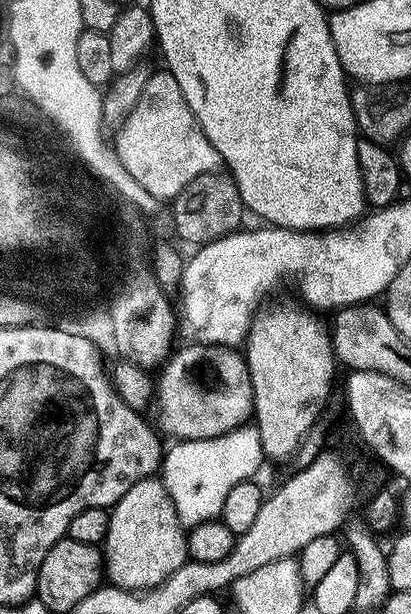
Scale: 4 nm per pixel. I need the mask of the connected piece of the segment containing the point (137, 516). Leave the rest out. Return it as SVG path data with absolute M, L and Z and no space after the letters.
M151 476L134 483L111 508L109 517L104 540L105 572L115 588L129 592L152 589L189 560L185 528L161 478Z

